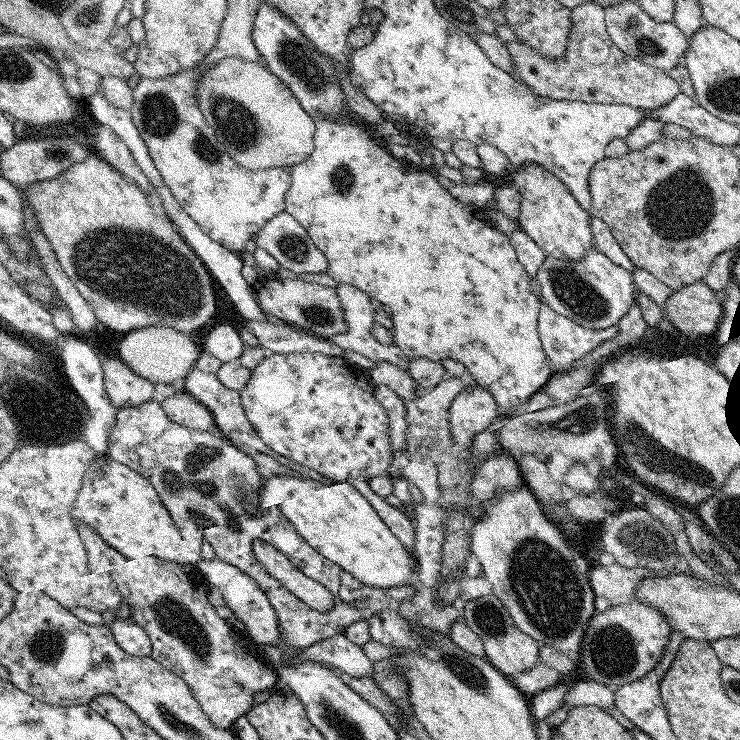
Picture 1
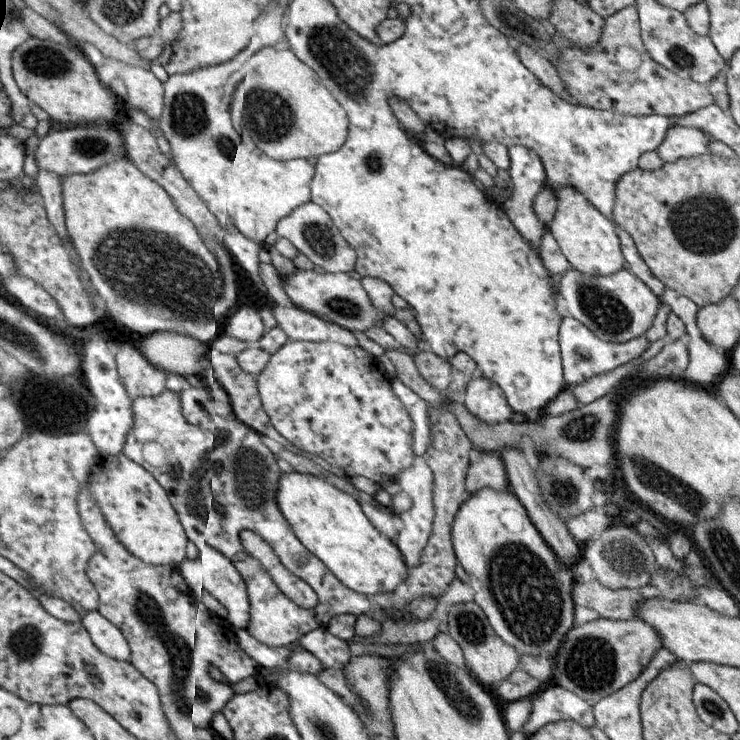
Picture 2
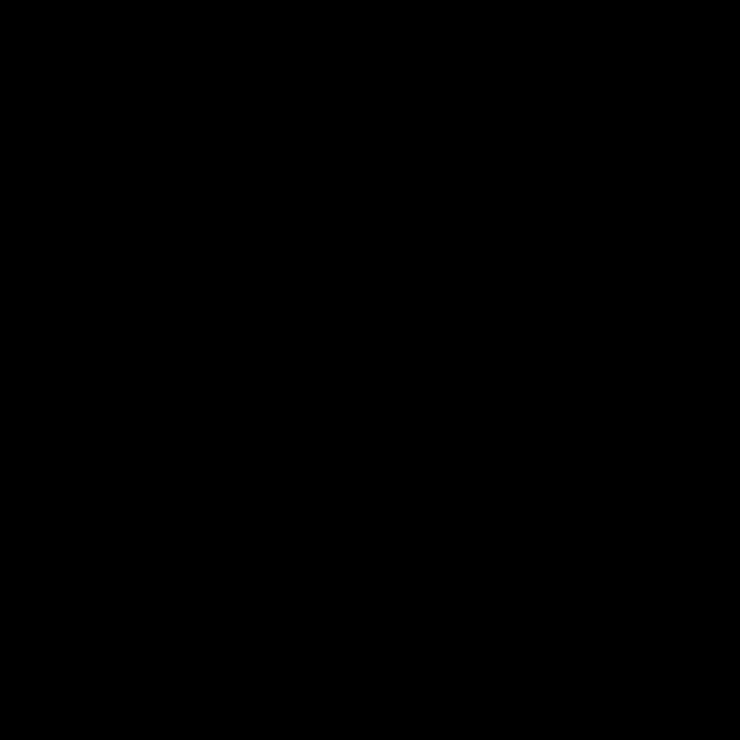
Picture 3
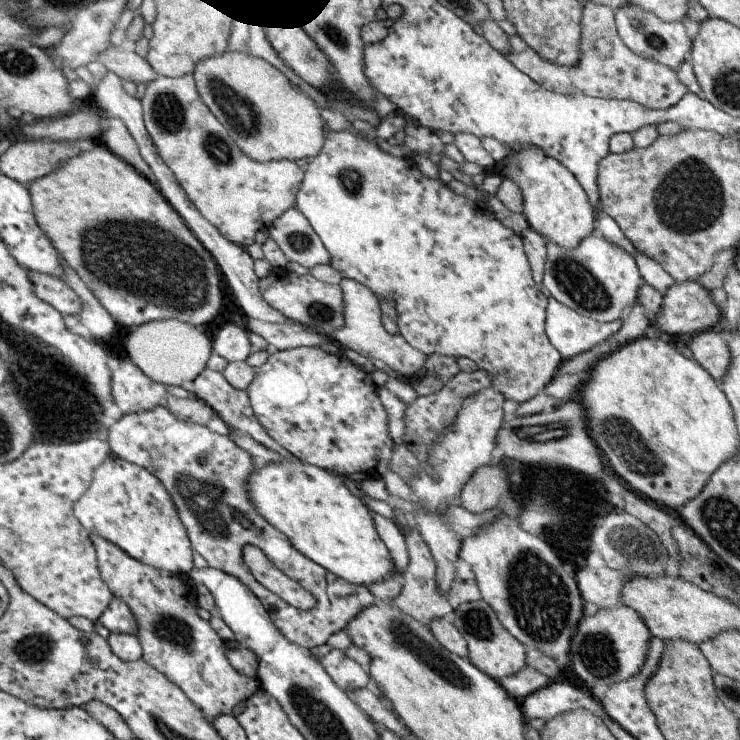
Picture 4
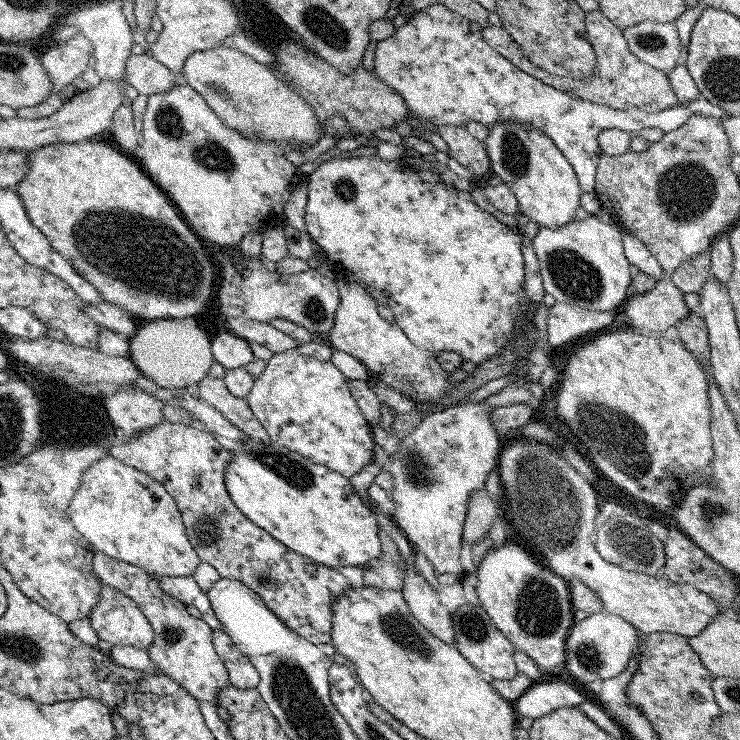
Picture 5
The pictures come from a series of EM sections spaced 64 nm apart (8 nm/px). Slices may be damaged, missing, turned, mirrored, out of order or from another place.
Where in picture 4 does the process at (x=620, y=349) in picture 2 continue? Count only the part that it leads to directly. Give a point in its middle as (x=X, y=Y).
(x=572, y=334)

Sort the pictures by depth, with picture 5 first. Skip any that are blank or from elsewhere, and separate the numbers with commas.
5, 4, 1, 2

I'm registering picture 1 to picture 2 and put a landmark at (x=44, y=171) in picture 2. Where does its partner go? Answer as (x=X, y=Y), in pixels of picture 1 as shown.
(x=19, y=180)

